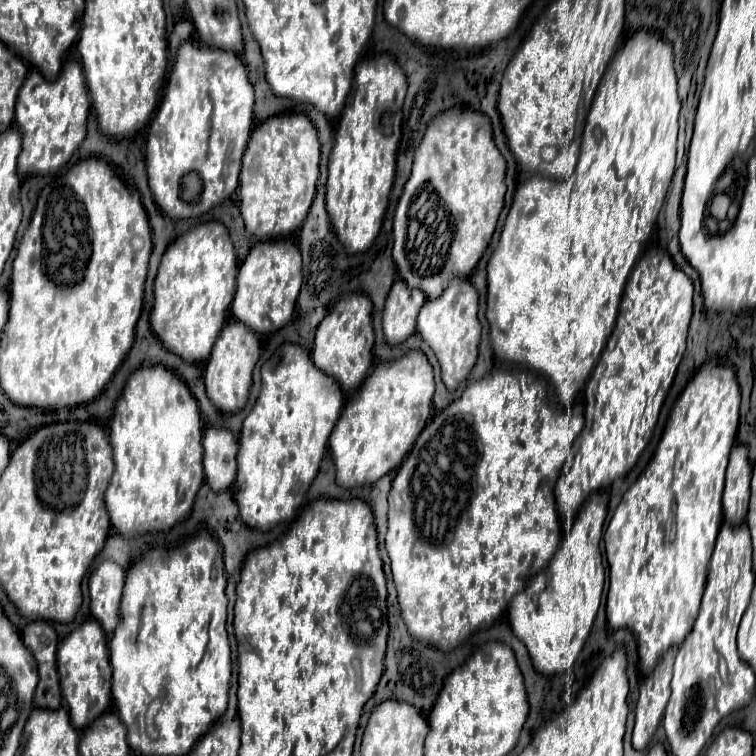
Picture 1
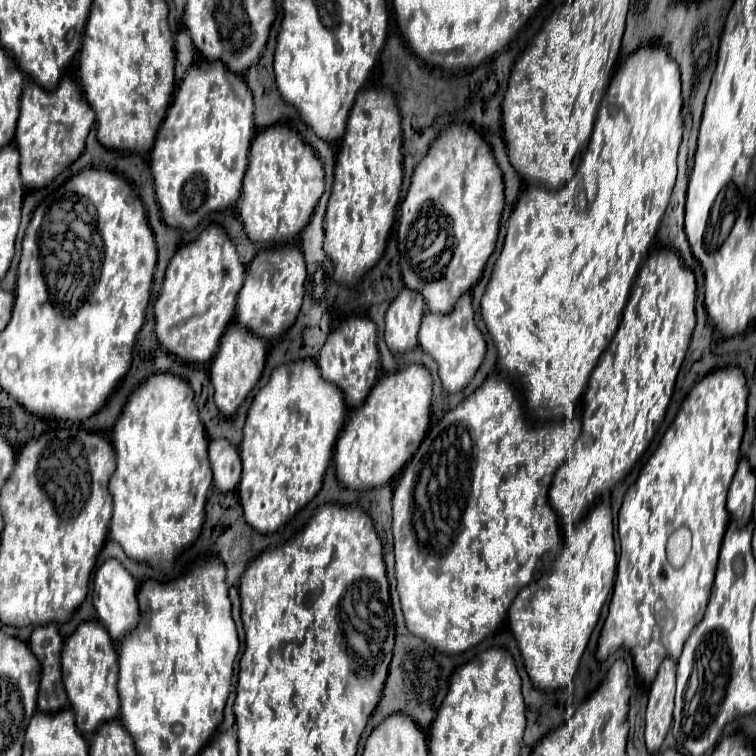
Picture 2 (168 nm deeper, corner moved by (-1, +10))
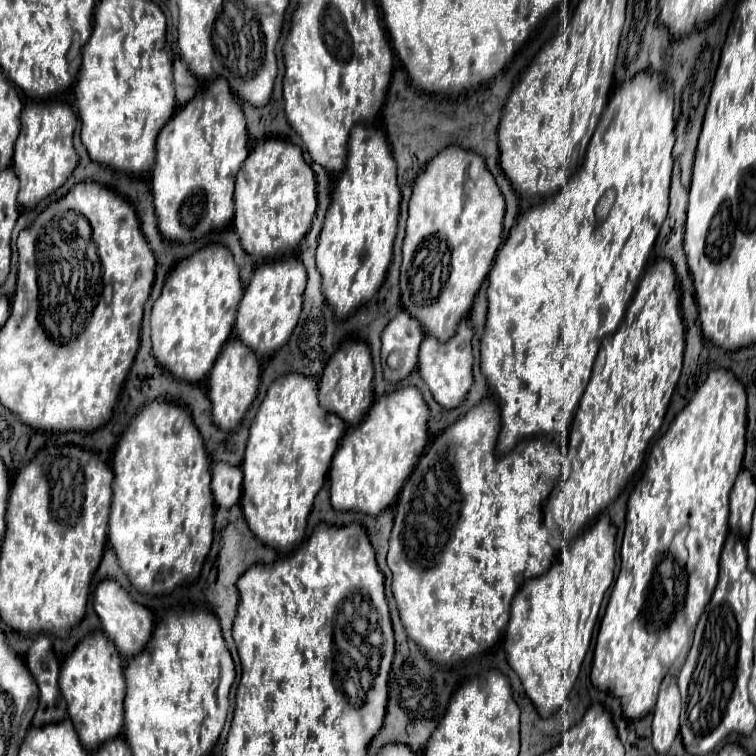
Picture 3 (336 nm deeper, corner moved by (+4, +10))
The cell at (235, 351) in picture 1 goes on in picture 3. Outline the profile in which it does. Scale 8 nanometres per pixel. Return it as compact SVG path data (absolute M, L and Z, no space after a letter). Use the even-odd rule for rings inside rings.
M231 340L225 344L225 348L221 350L221 356L217 356L211 374L207 378L207 390L209 390L209 398L213 404L213 422L223 428L223 430L235 430L235 426L239 424L239 420L245 416L247 408L251 406L255 394L257 394L257 386L259 386L259 358L255 352L249 352L249 348L245 348L245 344L241 344L241 340Z

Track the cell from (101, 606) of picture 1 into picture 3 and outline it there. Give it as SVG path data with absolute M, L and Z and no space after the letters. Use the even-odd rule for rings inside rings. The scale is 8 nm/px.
M103 578L95 592L93 592L93 608L101 620L101 628L105 630L107 638L117 646L117 650L125 656L131 658L137 652L141 652L141 648L147 644L147 640L151 638L151 630L153 630L153 614L143 606L137 604L119 584L117 580L111 578Z

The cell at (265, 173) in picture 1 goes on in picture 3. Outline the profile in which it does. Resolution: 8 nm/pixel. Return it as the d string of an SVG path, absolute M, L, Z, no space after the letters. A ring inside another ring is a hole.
M267 138L257 142L253 152L247 156L245 164L237 174L235 184L235 216L233 226L235 232L241 236L241 246L245 252L259 256L259 258L275 258L281 252L289 252L299 246L299 242L309 232L311 220L317 208L317 190L315 190L315 174L309 164L303 160L301 148L289 144L281 138Z

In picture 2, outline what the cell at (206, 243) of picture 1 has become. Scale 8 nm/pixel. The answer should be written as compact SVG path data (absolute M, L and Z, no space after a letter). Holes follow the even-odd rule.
M210 224L194 242L180 246L168 264L154 308L158 342L188 364L210 362L218 350L222 334L232 324L244 272L232 240L218 224Z

